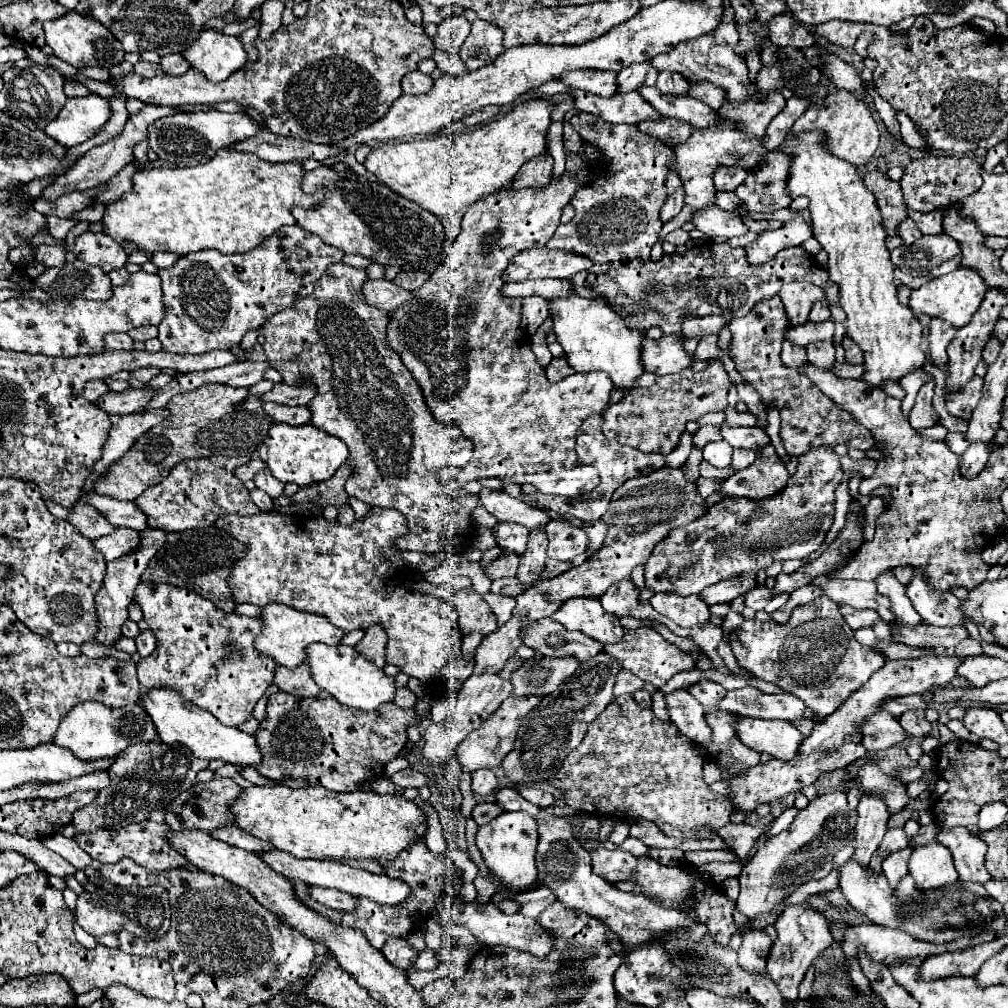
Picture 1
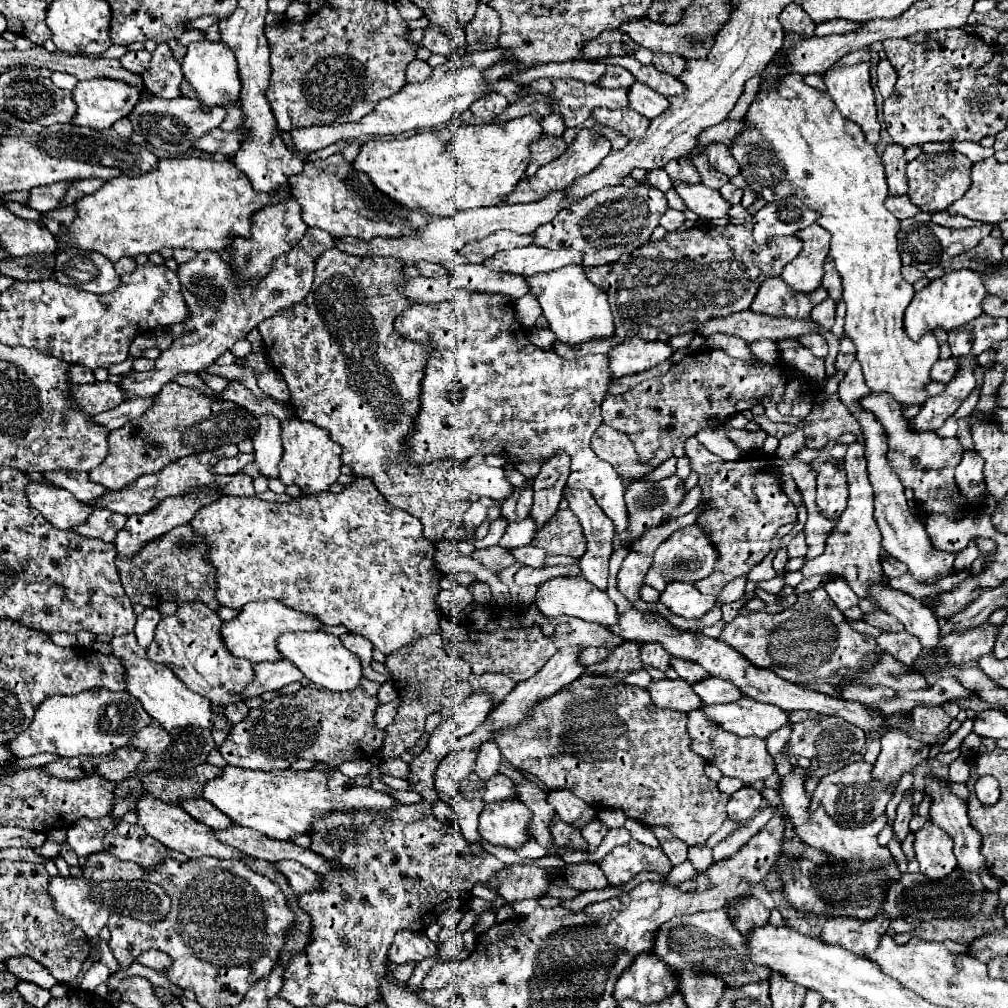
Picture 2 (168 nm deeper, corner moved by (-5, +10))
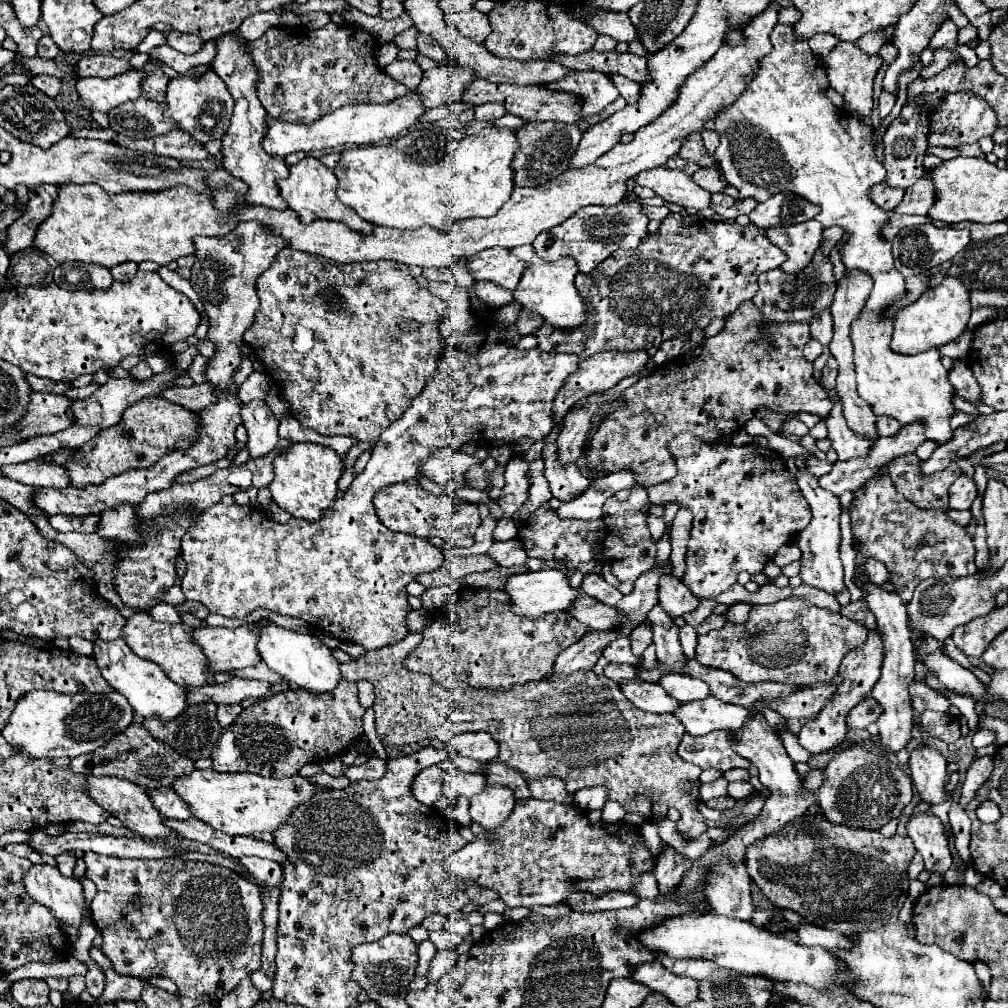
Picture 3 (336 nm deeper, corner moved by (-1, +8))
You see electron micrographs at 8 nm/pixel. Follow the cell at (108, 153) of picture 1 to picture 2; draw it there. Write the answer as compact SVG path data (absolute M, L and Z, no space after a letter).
M58 183L58 185L48 185L42 189L30 189L28 201L24 201L22 205L36 209L38 213L52 211L58 205L58 201L64 197L68 187L70 187L70 183Z

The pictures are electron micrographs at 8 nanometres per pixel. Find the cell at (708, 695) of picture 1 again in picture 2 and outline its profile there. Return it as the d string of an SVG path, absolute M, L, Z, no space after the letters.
M670 657L670 667L678 673L680 679L684 679L686 683L694 683L694 681L702 681L708 677L706 669L702 669L698 663L694 661L686 661L686 659L678 659L678 657Z

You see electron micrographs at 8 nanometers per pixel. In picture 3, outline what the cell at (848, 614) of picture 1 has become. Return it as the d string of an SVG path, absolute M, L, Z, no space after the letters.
M798 473L798 487L812 509L812 521L810 521L810 525L806 525L800 531L800 537L798 537L798 547L802 551L802 569L800 569L802 583L822 589L832 595L842 593L842 591L846 591L846 585L844 585L844 569L842 569L842 561L840 561L840 553L838 553L840 513L842 513L840 501L830 491L820 489L818 479L810 473Z

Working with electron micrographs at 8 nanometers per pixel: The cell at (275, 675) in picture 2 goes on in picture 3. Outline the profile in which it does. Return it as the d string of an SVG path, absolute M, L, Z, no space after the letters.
M230 679L226 683L210 683L206 687L196 687L188 689L188 701L190 705L200 703L200 701L214 701L214 703L224 703L224 705L236 705L242 703L244 699L250 697L264 697L272 683L268 681L258 681L258 679Z

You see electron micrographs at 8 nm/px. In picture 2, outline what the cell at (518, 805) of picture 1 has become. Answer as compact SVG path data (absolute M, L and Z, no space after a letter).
M494 775L486 781L484 801L502 801L506 797L516 797L512 789L512 781L506 775Z

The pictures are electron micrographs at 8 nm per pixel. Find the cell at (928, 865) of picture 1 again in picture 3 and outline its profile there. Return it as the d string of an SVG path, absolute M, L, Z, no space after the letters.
M930 811L912 815L908 821L908 835L914 841L916 851L924 857L924 867L928 873L944 875L952 867L948 839L944 835L942 821L936 815Z

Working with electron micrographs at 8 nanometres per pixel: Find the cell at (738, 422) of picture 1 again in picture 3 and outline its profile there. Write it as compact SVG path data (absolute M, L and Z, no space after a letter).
M798 419L784 421L784 427L778 431L778 435L796 435L796 437L802 437L806 433L808 433L808 427Z

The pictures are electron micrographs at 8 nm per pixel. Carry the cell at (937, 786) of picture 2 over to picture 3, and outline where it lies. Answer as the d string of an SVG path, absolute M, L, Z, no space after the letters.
M928 747L916 749L910 757L910 771L922 801L930 807L950 801L950 793L946 791L946 759L938 751Z

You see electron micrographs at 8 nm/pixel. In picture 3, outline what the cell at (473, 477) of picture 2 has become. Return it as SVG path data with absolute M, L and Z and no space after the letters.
M446 447L446 449L440 449L434 455L430 455L420 465L420 473L438 485L446 485L450 481L460 483L460 485L468 485L466 471L470 467L474 467L476 463L480 463L476 457L464 455L462 451L454 451L454 449Z

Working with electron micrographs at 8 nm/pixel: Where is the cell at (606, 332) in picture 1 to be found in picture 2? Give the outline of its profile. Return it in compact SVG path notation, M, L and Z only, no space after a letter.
M566 265L546 275L534 275L526 279L530 293L538 299L542 315L548 319L552 333L566 345L580 345L592 339L606 339L614 335L614 319L608 305L606 293L590 283L584 275L582 265Z

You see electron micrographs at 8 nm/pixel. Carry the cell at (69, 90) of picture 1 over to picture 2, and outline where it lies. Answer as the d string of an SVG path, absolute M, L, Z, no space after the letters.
M52 73L52 83L56 85L56 87L60 87L60 89L68 89L68 91L72 91L74 87L76 87L76 83L78 83L78 79L76 77L70 77L68 73Z

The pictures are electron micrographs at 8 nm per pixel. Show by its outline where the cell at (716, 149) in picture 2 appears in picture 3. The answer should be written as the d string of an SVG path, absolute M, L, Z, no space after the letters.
M698 133L696 135L690 135L686 139L686 143L682 145L682 153L680 155L682 155L684 161L694 161L694 163L698 163L704 169L716 167L714 159L708 155L708 151L706 151L706 147L702 143L702 137Z

